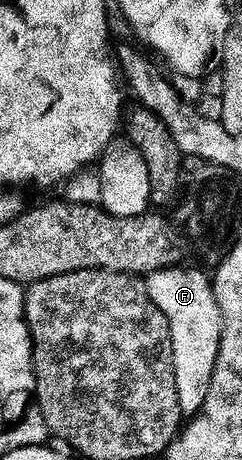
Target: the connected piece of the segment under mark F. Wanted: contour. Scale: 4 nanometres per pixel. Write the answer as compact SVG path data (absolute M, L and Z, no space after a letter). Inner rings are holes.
M172 266L147 274L146 284L150 299L166 315L174 347L174 375L178 383L178 403L181 414L195 415L204 407L218 351L222 343L222 311L218 307L213 282L200 271L190 271L183 266Z

